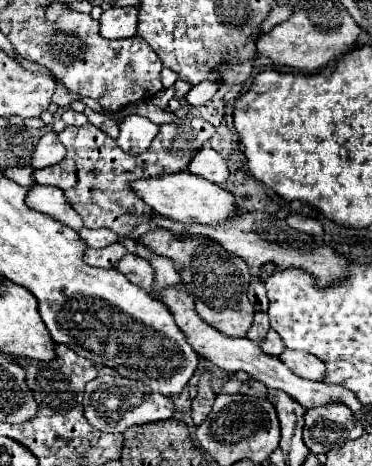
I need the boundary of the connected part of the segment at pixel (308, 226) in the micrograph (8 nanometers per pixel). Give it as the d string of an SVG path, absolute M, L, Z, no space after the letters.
M287 215L285 219L293 229L301 231L301 233L307 233L307 235L315 235L315 237L321 237L323 235L323 227L317 219L311 219L311 217L303 217L303 215Z

